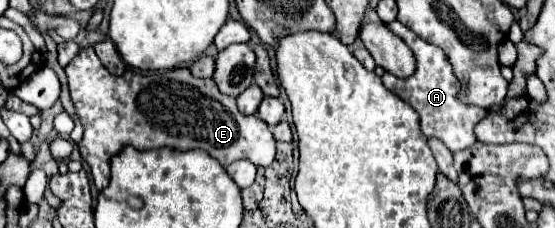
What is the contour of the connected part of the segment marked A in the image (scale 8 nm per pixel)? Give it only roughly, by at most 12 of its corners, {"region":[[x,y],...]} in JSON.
{"region":[[400,21],[394,29],[416,57],[406,79],[384,87],[420,113],[422,133],[452,153],[476,143],[488,115],[458,101],[446,53]]}

